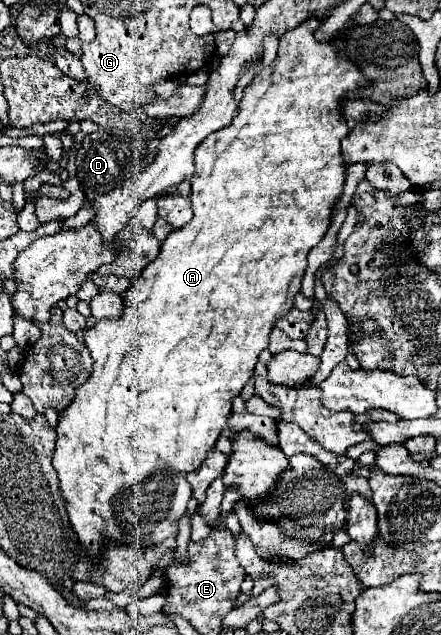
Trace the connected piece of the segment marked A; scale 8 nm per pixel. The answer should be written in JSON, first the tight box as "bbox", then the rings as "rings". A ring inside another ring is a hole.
{"bbox":[52,17,370,559],"rings":[[[310,17],[310,21],[300,23],[296,29],[288,31],[278,45],[278,57],[272,65],[258,69],[254,79],[244,89],[244,97],[240,101],[240,111],[234,117],[232,125],[220,131],[214,131],[196,147],[196,173],[192,175],[192,211],[194,217],[188,225],[174,229],[160,247],[160,255],[144,267],[144,271],[132,281],[130,289],[124,293],[124,315],[120,319],[102,319],[92,329],[86,329],[84,343],[90,349],[94,359],[94,371],[90,379],[76,391],[76,397],[68,409],[60,413],[58,419],[58,439],[52,457],[52,465],[60,479],[60,489],[66,499],[66,511],[70,523],[82,543],[82,547],[90,553],[92,559],[98,557],[106,539],[114,539],[118,543],[128,545],[146,545],[160,543],[166,537],[174,537],[178,531],[178,519],[186,513],[186,503],[192,497],[192,487],[186,481],[186,475],[196,471],[204,461],[206,453],[216,445],[220,433],[226,427],[226,421],[232,411],[232,397],[240,395],[242,387],[254,373],[254,365],[262,349],[268,347],[268,333],[274,329],[274,321],[284,317],[294,307],[294,297],[300,291],[304,271],[308,267],[308,253],[316,247],[326,235],[332,223],[332,211],[336,201],[342,197],[346,165],[340,151],[340,141],[348,135],[348,125],[344,115],[340,115],[340,107],[346,99],[348,91],[356,91],[368,87],[370,81],[362,75],[362,71],[344,55],[340,47],[332,41],[318,41],[314,37],[316,29],[322,25],[320,19]]]}

